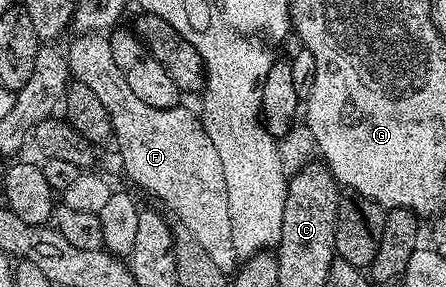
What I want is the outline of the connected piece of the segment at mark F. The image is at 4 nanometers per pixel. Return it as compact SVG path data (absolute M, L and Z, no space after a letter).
M84 33L76 38L71 50L66 51L70 73L74 81L86 84L101 99L101 104L109 108L113 142L119 145L119 158L128 176L175 213L177 221L193 232L193 240L205 248L217 268L234 271L237 255L233 248L225 172L221 168L221 156L217 156L217 148L213 148L205 132L202 117L196 111L194 114L186 104L168 110L145 104L145 100L125 84L121 68L113 61L110 37L102 33Z

